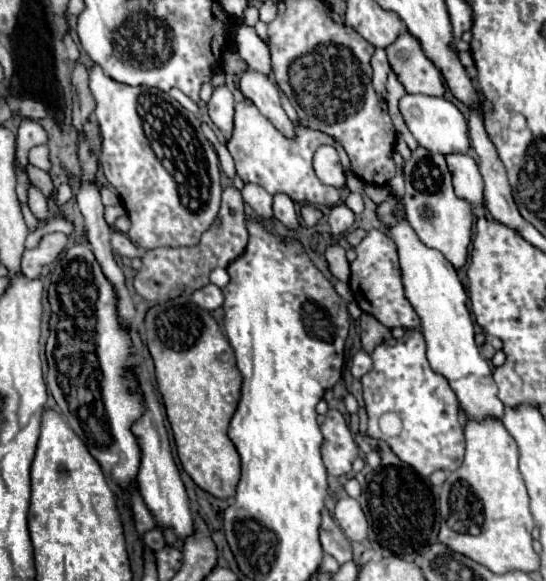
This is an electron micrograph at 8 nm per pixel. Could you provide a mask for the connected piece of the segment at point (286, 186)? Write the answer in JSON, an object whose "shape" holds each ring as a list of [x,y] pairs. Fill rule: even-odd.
{"shape":[[[243,100],[235,106],[235,128],[227,142],[227,148],[235,160],[237,174],[243,178],[243,182],[257,182],[263,186],[269,194],[285,192],[295,202],[307,202],[307,204],[319,204],[319,206],[333,206],[341,200],[341,190],[335,186],[327,186],[319,182],[319,178],[313,172],[311,160],[317,146],[329,144],[335,146],[340,162],[345,171],[350,170],[350,160],[344,148],[334,141],[331,136],[311,130],[303,126],[301,122],[295,124],[295,136],[293,140],[281,134],[259,110],[251,100]]]}

